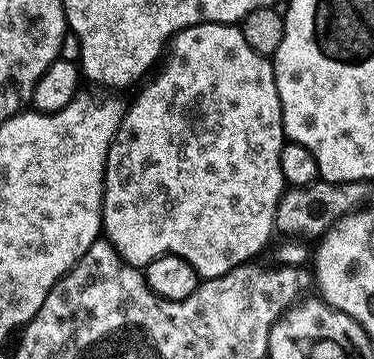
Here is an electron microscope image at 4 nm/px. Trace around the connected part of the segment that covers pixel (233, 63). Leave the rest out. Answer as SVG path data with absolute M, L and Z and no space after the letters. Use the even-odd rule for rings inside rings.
M230 23L190 25L172 36L158 70L140 89L136 100L129 105L128 112L126 110L123 112L120 128L110 145L110 153L106 157L104 204L102 205L103 238L108 240L108 244L131 267L143 269L150 261L158 257L177 255L190 261L190 265L201 280L222 277L230 273L230 269L243 267L249 261L255 260L252 258L264 246L267 248L273 242L272 235L274 236L276 231L276 210L286 190L282 177L282 149L286 142L282 101L278 97L278 85L269 56L254 53L254 49L250 49L250 44L246 42L246 37L240 31L239 26Z

